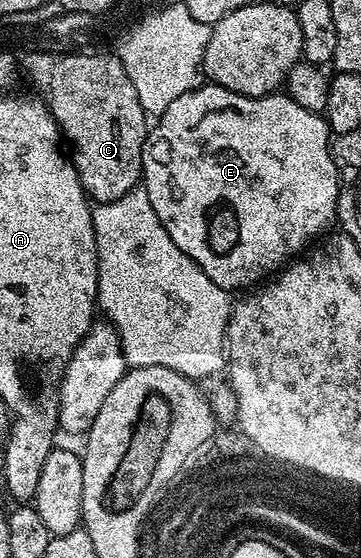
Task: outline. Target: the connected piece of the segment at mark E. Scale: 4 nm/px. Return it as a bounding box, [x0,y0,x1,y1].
[141,84,339,292]

